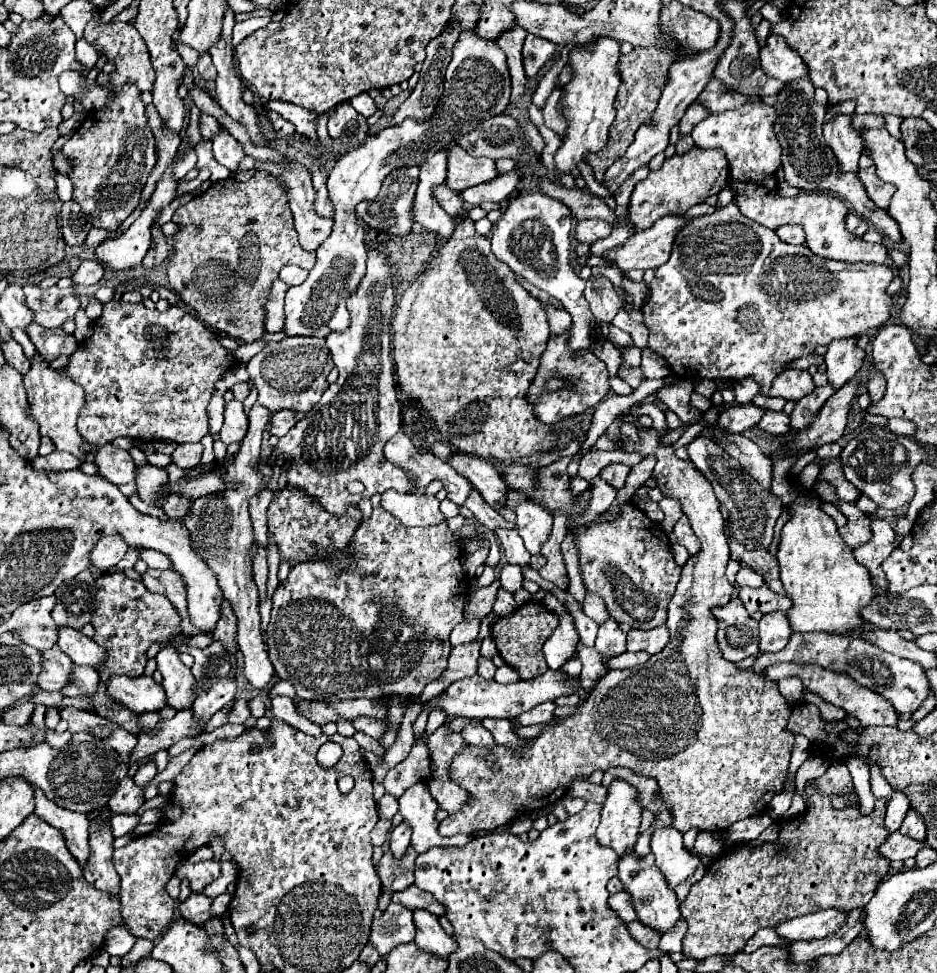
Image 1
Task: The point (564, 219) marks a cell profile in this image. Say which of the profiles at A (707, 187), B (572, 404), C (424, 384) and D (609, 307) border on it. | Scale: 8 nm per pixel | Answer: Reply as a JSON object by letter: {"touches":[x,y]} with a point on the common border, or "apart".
{"A":"apart","B":{"touches":[569,348]},"C":{"touches":[498,258]},"D":{"touches":[587,302]}}

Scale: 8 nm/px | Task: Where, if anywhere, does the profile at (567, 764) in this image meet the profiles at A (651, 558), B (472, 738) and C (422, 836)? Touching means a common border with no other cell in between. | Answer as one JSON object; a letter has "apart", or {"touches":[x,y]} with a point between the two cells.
{"A":{"touches":[672,595]},"B":{"touches":[482,746]},"C":{"touches":[452,835]}}

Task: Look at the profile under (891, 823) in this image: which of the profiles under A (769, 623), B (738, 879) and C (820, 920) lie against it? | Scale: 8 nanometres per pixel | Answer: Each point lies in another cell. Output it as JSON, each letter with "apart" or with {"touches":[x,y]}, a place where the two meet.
{"A":"apart","B":{"touches":[884,819]},"C":"apart"}

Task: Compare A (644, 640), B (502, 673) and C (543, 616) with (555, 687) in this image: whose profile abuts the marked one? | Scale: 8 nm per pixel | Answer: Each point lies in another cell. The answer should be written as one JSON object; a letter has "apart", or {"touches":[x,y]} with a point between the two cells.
{"A":"apart","B":{"touches":[505,683]},"C":{"touches":[535,676]}}

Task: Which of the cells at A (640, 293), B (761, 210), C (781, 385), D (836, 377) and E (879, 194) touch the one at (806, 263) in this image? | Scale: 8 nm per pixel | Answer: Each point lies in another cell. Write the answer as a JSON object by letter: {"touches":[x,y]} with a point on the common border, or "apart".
{"A":{"touches":[647,297]},"B":{"touches":[841,260]},"C":{"touches":[774,379]},"D":{"touches":[841,338]},"E":"apart"}

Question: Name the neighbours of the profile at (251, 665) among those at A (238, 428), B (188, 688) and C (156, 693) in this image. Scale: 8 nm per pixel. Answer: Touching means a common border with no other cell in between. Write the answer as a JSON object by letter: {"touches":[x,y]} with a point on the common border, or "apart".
{"A":{"touches":[247,429]},"B":"apart","C":"apart"}

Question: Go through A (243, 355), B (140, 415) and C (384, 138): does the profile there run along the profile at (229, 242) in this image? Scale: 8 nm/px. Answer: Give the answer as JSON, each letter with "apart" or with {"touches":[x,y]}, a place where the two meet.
{"A":{"touches":[249,342]},"B":{"touches":[199,318]},"C":{"touches":[314,261]}}

